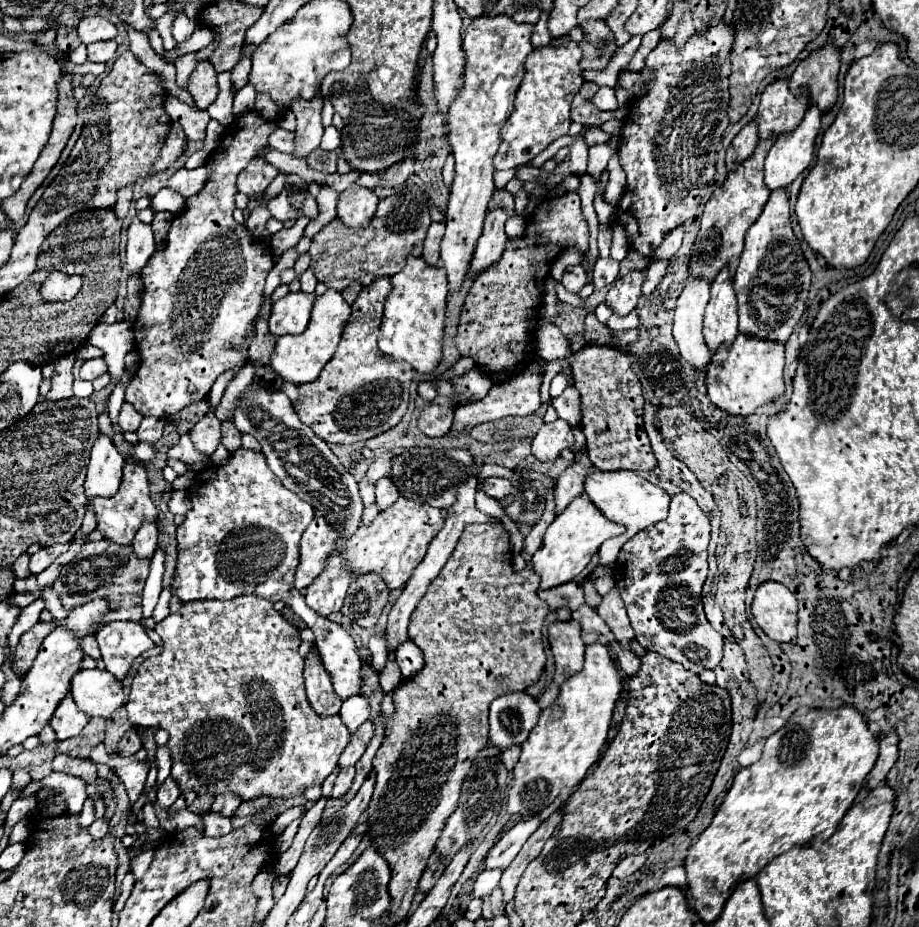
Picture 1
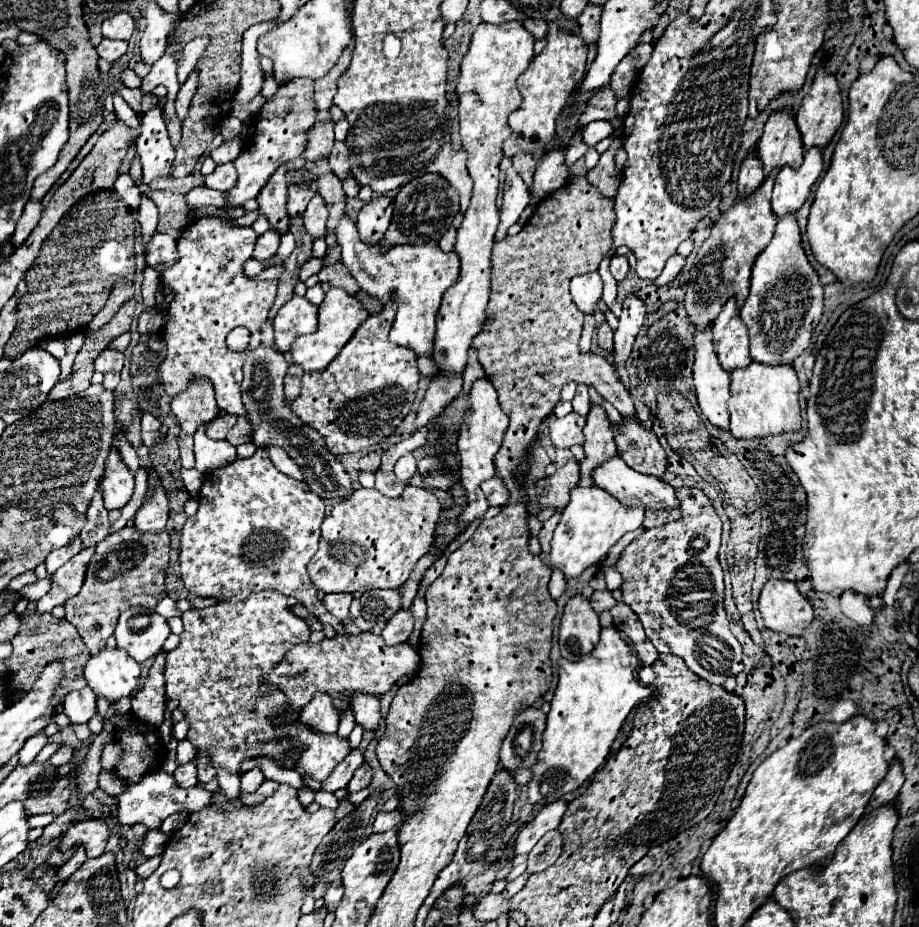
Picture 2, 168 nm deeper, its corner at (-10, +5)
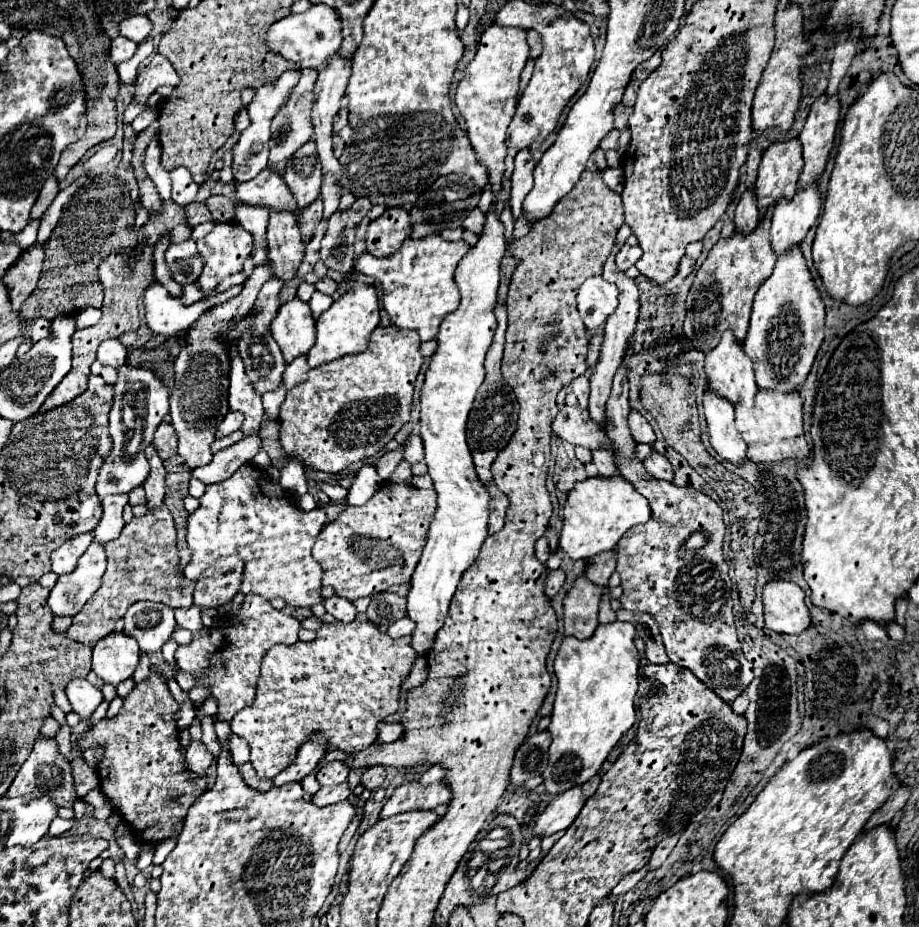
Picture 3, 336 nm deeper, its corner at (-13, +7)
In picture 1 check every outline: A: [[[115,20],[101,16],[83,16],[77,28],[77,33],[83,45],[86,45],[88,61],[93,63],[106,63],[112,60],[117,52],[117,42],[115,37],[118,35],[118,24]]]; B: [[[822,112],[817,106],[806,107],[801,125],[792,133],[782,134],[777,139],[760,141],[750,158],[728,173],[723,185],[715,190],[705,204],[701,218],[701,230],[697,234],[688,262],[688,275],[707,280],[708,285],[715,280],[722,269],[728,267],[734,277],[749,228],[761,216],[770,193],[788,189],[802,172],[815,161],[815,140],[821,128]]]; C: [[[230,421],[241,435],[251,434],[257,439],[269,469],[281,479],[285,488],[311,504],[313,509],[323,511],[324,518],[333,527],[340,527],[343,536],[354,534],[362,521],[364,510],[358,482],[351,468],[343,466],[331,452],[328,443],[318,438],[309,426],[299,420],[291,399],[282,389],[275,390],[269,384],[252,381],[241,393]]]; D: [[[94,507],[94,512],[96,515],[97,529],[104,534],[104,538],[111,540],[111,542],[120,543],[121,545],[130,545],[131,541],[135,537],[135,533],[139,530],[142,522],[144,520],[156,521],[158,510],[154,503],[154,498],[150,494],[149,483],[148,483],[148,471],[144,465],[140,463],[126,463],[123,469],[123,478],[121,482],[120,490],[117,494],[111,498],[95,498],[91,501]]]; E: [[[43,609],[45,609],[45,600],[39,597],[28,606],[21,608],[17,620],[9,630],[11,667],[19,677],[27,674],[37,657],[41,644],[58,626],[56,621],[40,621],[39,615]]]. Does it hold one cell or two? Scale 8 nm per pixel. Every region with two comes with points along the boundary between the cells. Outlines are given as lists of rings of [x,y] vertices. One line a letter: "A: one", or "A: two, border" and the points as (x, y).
A: two, border (114, 40), (102, 40), (86, 45)
B: two, border (774, 139), (763, 163), (763, 183), (769, 193)
C: one
D: one
E: two, border (40, 621), (37, 621), (19, 638), (11, 652)

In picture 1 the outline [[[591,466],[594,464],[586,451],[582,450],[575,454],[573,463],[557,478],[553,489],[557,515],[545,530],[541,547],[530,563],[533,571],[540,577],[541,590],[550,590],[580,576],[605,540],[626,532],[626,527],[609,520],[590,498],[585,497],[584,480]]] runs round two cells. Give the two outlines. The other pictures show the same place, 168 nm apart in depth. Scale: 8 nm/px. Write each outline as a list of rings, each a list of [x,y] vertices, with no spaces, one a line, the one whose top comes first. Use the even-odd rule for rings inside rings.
[[[585,450],[575,454],[573,463],[557,478],[554,491],[556,513],[561,513],[573,499],[585,495],[584,480],[589,468],[594,466]]]
[[[582,495],[573,499],[549,524],[543,535],[541,547],[532,557],[530,566],[540,577],[540,589],[550,590],[580,576],[605,540],[625,532],[626,527],[605,517],[590,498]]]

